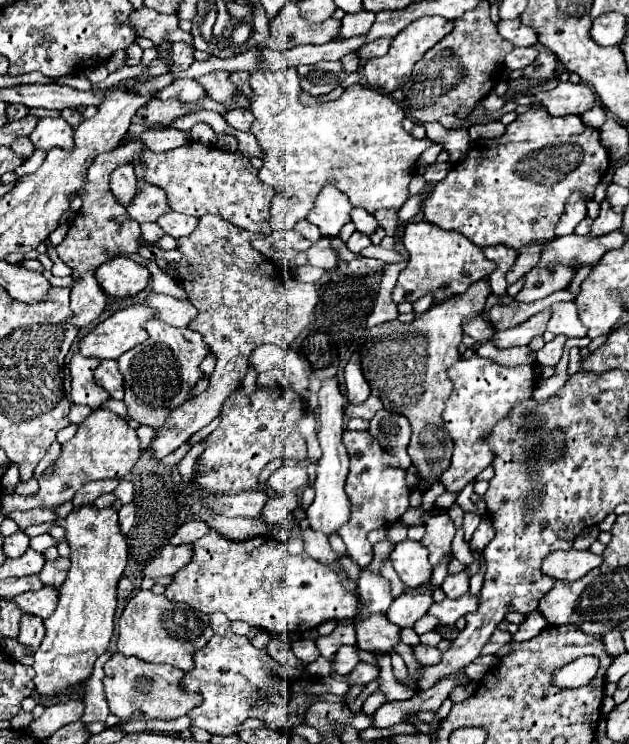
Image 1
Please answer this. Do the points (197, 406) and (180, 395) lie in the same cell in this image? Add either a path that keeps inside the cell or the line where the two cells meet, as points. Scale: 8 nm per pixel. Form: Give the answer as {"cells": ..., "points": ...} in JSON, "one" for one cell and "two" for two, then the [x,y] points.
{"cells":"two","points":[[156,432],[166,422],[169,414],[178,407],[181,407],[186,401],[189,401],[191,397]]}

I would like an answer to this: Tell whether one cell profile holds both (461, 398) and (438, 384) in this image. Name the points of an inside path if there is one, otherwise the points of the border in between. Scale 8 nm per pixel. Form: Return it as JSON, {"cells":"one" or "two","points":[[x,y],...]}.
{"cells":"two","points":[[440,475],[450,467],[453,451],[452,440],[443,422],[446,401],[448,401],[453,393],[453,383],[448,375],[448,371],[462,358]]}

